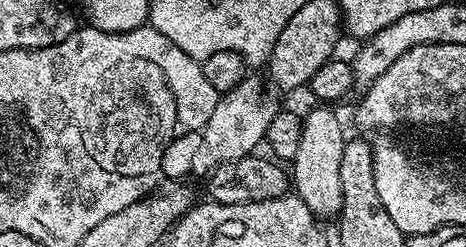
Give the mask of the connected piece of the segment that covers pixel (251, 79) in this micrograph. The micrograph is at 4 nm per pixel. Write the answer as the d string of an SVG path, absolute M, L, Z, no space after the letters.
M255 75L244 78L238 87L232 88L228 93L221 96L220 101L215 105L215 109L210 119L201 130L188 132L186 135L176 137L168 145L162 157L162 175L165 178L172 177L174 181L188 181L190 177L205 178L222 163L234 162L240 158L251 156L259 144L267 138L268 129L274 115L278 111L278 105L270 99L264 99L264 87L260 84Z

